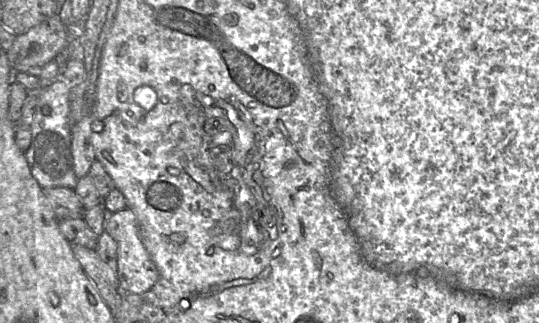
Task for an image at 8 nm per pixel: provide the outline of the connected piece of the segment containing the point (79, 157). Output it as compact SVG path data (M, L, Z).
M89 113L72 127L72 155L78 179L88 175L96 160L92 143L93 119L93 114Z

